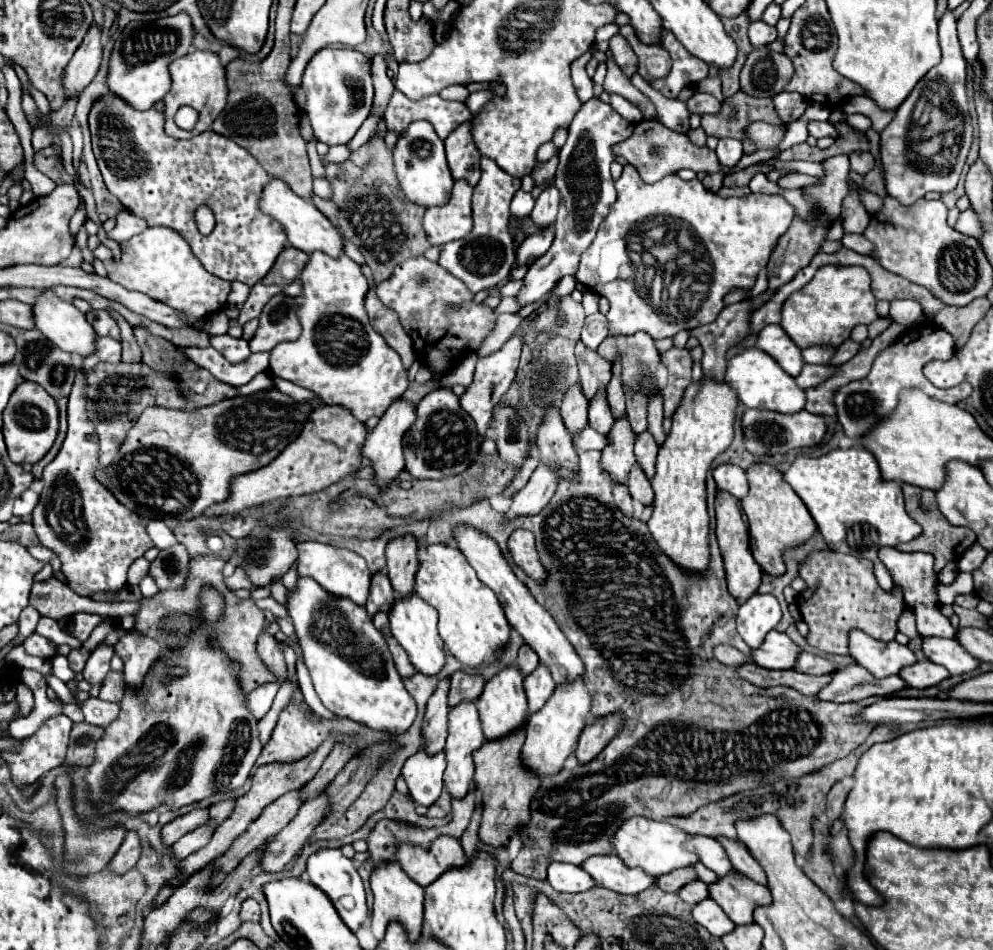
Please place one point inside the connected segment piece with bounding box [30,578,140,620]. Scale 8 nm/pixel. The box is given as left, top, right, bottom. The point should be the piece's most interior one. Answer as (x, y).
(52, 598)

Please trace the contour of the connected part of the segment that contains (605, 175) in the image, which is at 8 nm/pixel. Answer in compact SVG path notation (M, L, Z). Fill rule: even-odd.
M598 98L582 104L580 112L570 124L568 140L560 150L560 164L554 182L560 190L560 212L558 222L554 224L556 238L550 250L530 266L524 278L526 286L518 294L518 300L522 304L536 304L564 276L576 274L582 252L592 244L600 222L610 210L610 204L616 202L616 188L610 176L610 164L616 158L612 154L612 146L626 140L633 131L634 126L628 120L620 118L610 104L604 104Z

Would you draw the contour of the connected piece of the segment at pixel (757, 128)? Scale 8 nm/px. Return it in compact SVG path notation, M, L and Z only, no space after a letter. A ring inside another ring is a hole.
M750 124L750 128L746 128L750 140L758 146L758 148L766 148L766 150L772 150L776 148L776 144L784 138L786 134L786 126L782 128L776 128L776 126L770 126L770 124Z

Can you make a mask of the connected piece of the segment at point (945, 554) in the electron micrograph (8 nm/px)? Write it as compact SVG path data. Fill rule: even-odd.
M902 484L902 492L904 492L904 504L906 504L908 516L914 522L918 522L924 528L924 532L916 540L910 540L906 544L898 544L896 546L898 550L902 550L902 552L912 552L912 550L930 552L936 558L934 570L940 572L948 562L956 562L976 542L976 536L974 536L972 530L968 530L968 528L956 528L956 526L952 526L952 524L946 522L946 518L940 514L940 510L936 506L932 490L924 490L924 488L916 488L916 486L910 486L910 484Z

